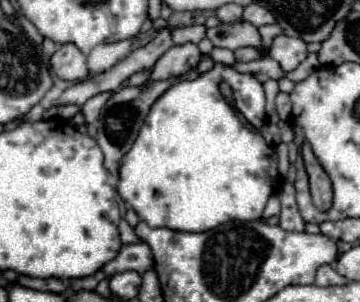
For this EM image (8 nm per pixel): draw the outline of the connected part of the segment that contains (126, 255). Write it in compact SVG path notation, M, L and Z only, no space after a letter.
M132 243L132 245L122 245L118 255L110 263L106 263L102 267L102 271L112 277L112 275L122 273L122 271L144 273L152 265L154 265L154 259L152 259L150 247L146 243Z

